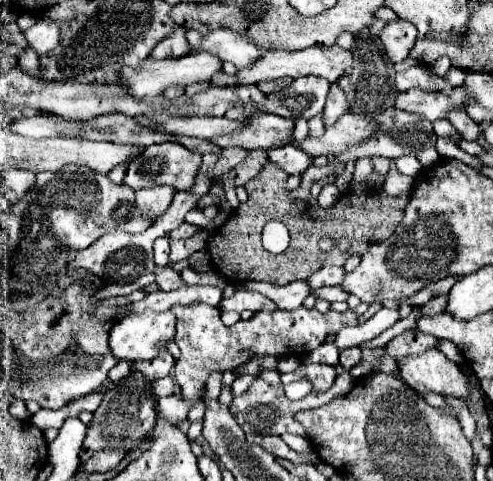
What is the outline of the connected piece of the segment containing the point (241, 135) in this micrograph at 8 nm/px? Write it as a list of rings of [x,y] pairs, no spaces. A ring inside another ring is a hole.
[[[255,115],[247,121],[247,125],[235,133],[235,135],[223,135],[209,139],[217,147],[243,147],[247,151],[251,149],[267,149],[277,139],[293,131],[293,119],[283,119],[279,115]]]

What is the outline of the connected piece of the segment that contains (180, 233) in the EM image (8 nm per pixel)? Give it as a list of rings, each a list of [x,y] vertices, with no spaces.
[[[184,222],[179,229],[171,231],[169,237],[171,239],[187,239],[187,237],[192,237],[195,233],[200,232],[203,228]]]

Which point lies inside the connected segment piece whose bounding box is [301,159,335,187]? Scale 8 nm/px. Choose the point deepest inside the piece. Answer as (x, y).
(313, 174)

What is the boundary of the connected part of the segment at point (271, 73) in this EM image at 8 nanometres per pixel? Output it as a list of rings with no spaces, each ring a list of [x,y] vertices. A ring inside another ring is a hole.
[[[339,45],[327,47],[327,49],[319,49],[319,47],[311,47],[305,51],[267,51],[263,57],[259,57],[253,65],[245,67],[245,69],[237,69],[235,79],[237,85],[253,85],[253,83],[261,83],[261,81],[269,81],[269,79],[281,79],[281,77],[301,77],[301,75],[317,75],[323,77],[331,83],[335,83],[339,77],[343,77],[345,73],[349,73],[353,67],[353,55],[347,49],[341,49]]]

